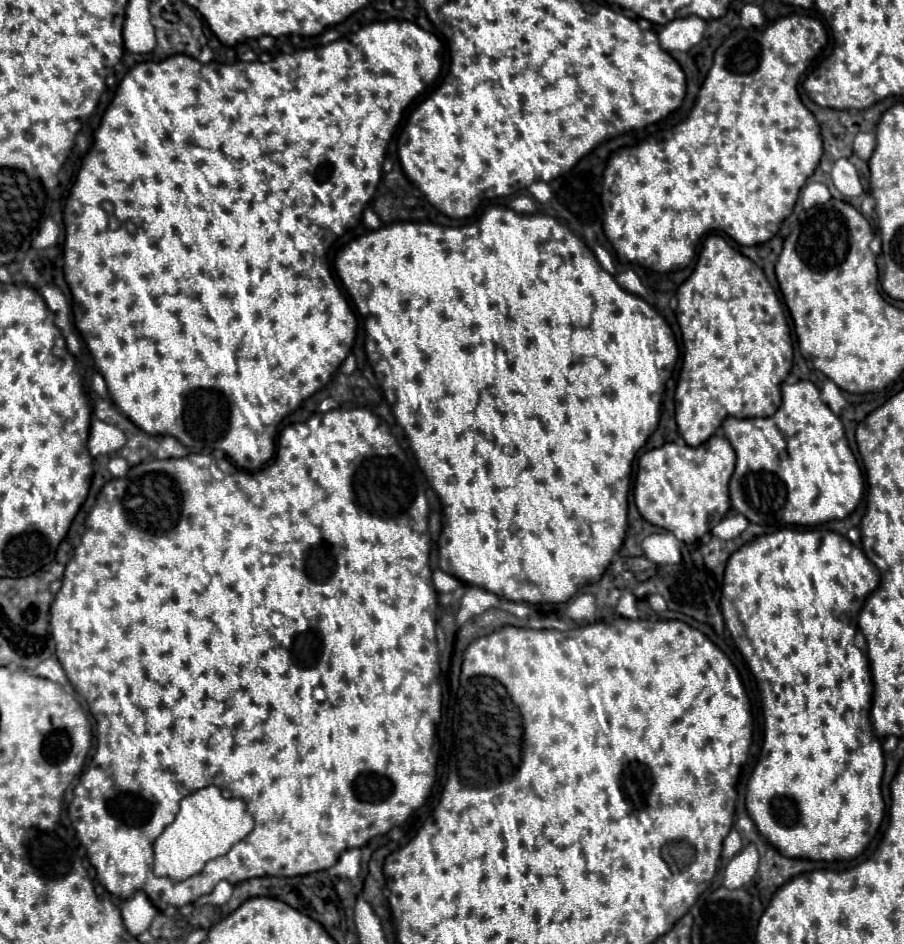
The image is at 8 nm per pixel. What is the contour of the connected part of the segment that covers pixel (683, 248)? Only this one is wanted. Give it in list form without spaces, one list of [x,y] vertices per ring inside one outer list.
[[[793,14],[787,18],[779,18],[777,22],[769,24],[767,28],[733,30],[729,34],[729,38],[717,48],[713,66],[707,74],[703,88],[699,90],[697,102],[695,102],[693,110],[689,112],[689,116],[671,130],[651,136],[649,140],[645,140],[633,148],[619,150],[609,160],[609,164],[603,172],[603,230],[609,238],[609,242],[613,244],[621,264],[639,264],[639,266],[665,274],[665,272],[675,272],[675,270],[685,268],[695,256],[695,246],[701,244],[701,240],[713,232],[725,232],[731,240],[735,240],[741,246],[757,246],[757,244],[769,242],[775,236],[771,228],[781,226],[783,220],[793,212],[793,206],[797,202],[801,188],[805,186],[807,178],[815,172],[815,168],[819,166],[821,156],[823,156],[823,140],[821,140],[819,124],[817,124],[815,116],[803,106],[799,92],[797,92],[797,84],[799,84],[799,78],[803,76],[803,72],[813,64],[813,60],[823,52],[825,46],[827,46],[827,30],[825,30],[823,22],[817,18],[809,18],[809,16]]]

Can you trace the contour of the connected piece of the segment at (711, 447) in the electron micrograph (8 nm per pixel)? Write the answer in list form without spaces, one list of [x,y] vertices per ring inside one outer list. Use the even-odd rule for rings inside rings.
[[[723,434],[711,436],[705,444],[691,448],[691,446],[677,446],[677,444],[663,444],[661,448],[649,450],[639,458],[637,464],[637,478],[635,478],[635,504],[641,516],[659,526],[663,530],[673,532],[681,542],[693,544],[709,534],[729,512],[731,498],[729,498],[729,480],[735,470],[735,450],[731,448],[729,440]]]

